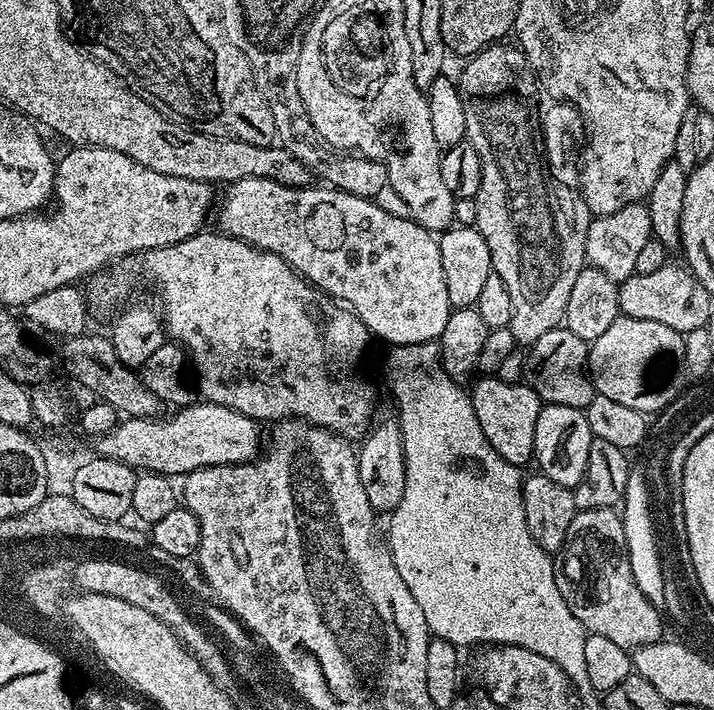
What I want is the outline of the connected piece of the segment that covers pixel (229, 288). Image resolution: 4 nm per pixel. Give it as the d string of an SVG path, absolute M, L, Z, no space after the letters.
M201 230L195 236L186 238L177 244L167 244L164 248L154 248L151 252L139 257L144 272L156 283L160 291L162 307L162 323L167 335L175 343L183 346L194 369L194 384L205 401L218 406L226 406L230 410L238 410L238 414L246 414L257 422L275 422L278 420L305 420L307 424L317 424L331 432L337 432L349 442L359 441L368 435L373 427L372 415L376 412L376 392L360 377L360 363L364 360L364 351L368 348L370 333L367 326L352 313L351 308L327 296L321 288L315 288L309 280L304 279L288 265L278 254L270 254L253 244L242 242L233 236L226 236L219 230Z

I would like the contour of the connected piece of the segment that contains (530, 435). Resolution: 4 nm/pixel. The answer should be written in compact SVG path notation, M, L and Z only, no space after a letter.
M488 374L480 379L484 380L477 379L471 385L473 388L470 388L470 395L474 418L478 418L478 426L482 426L486 442L490 442L490 446L494 446L494 450L498 450L506 462L517 466L531 465L536 455L534 426L538 426L538 414L542 407L539 394L527 382L502 382L496 374Z

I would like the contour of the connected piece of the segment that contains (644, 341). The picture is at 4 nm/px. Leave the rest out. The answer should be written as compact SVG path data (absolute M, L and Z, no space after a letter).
M620 315L602 338L591 341L588 370L599 395L614 398L614 402L645 414L659 414L682 391L683 355L684 337L670 330L670 326Z

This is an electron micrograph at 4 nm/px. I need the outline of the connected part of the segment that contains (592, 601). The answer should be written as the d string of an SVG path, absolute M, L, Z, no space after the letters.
M616 508L577 511L574 522L570 522L566 542L560 547L555 566L558 590L562 590L566 606L570 606L574 618L582 622L585 632L602 634L602 638L610 638L610 642L629 650L635 650L644 644L653 644L654 641L661 639L663 632L660 631L664 628L663 622L660 621L661 609L655 604L656 609L643 592L645 589L638 582L634 582L634 570L630 570L624 517Z

